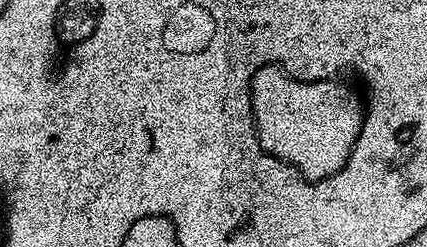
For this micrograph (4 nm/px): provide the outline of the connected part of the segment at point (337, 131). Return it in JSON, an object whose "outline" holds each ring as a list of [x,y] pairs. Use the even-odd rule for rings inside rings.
{"outline":[[[266,65],[262,69],[256,71],[256,75],[250,80],[250,102],[252,103],[252,111],[254,112],[254,131],[258,135],[258,142],[264,152],[272,154],[276,159],[280,159],[284,163],[288,163],[293,169],[299,169],[302,176],[308,181],[319,181],[325,177],[336,175],[346,166],[350,158],[350,152],[354,149],[356,139],[362,130],[362,119],[364,116],[364,101],[360,96],[357,97],[352,90],[346,85],[341,85],[341,80],[331,79],[328,81],[300,81],[296,77],[287,75],[279,66]]]}

